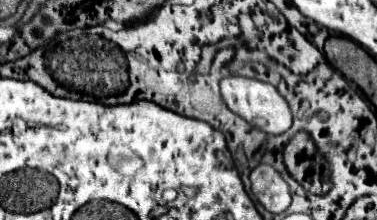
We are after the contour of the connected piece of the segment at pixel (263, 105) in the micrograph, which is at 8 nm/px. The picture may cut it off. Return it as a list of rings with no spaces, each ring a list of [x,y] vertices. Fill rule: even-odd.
[[[226,77],[220,81],[222,99],[228,105],[228,109],[236,115],[240,115],[250,127],[260,129],[268,135],[282,135],[292,125],[292,113],[286,103],[286,99],[268,83],[246,79],[246,77]]]

